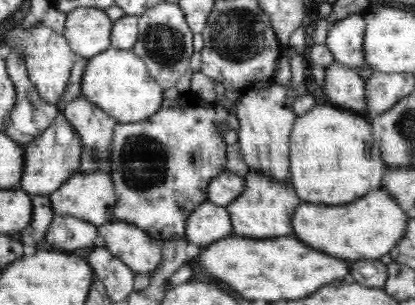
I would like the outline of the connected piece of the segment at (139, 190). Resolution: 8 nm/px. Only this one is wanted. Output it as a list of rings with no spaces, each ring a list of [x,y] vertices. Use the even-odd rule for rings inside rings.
[[[188,93],[181,94],[178,98],[165,98],[164,101],[162,101],[162,107],[160,107],[160,110],[154,113],[152,117],[144,119],[144,121],[134,123],[118,123],[114,128],[113,136],[111,137],[111,142],[109,143],[109,164],[111,165],[109,172],[111,174],[111,178],[113,179],[117,199],[116,205],[113,209],[114,217],[118,220],[126,220],[126,222],[142,228],[146,233],[152,236],[153,239],[159,241],[162,239],[185,237],[186,223],[188,222],[190,215],[193,215],[193,212],[198,206],[201,205],[201,203],[208,202],[208,195],[206,195],[206,191],[208,191],[210,181],[227,171],[227,144],[216,131],[216,124],[219,124],[220,122],[226,122],[230,129],[238,128],[238,120],[236,119],[236,114],[234,114],[233,110],[226,109],[226,107],[222,106],[222,104],[213,104],[206,101],[200,102]]]

